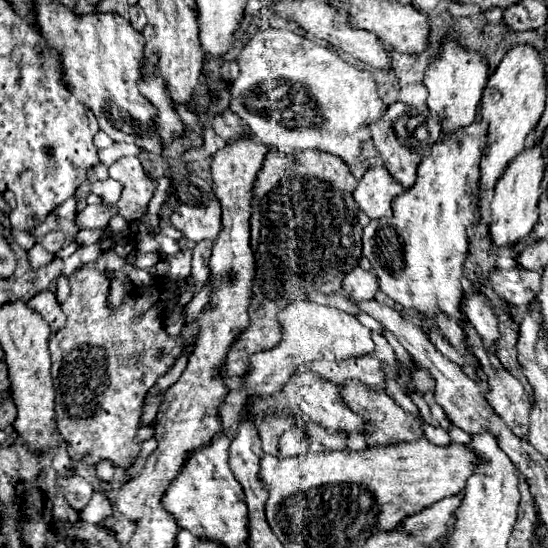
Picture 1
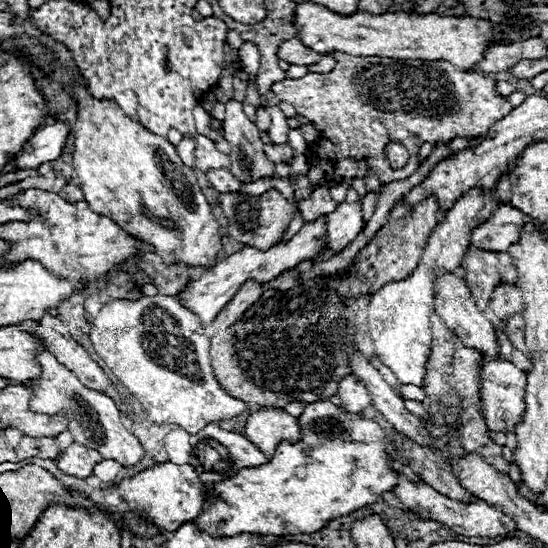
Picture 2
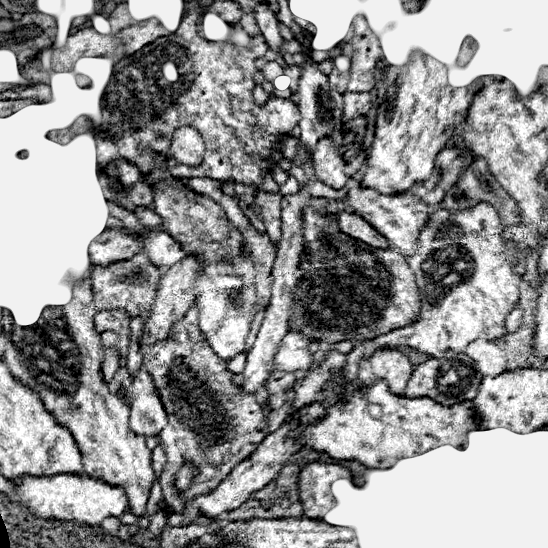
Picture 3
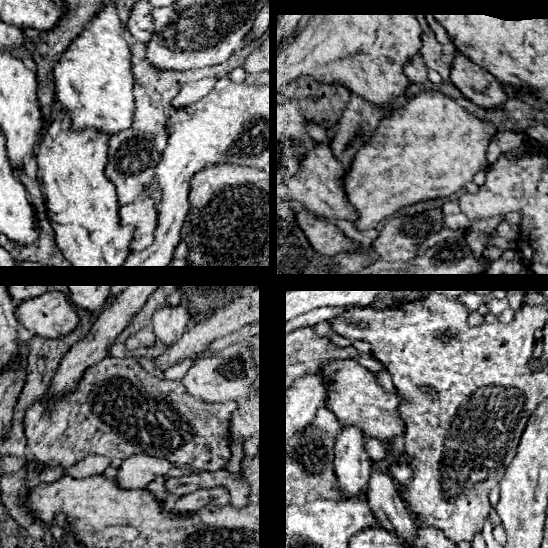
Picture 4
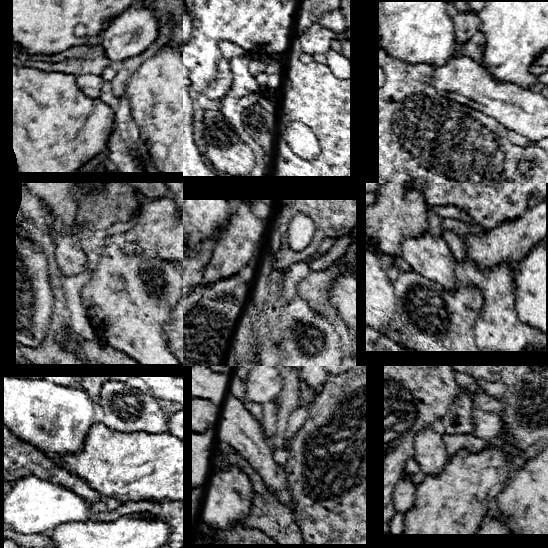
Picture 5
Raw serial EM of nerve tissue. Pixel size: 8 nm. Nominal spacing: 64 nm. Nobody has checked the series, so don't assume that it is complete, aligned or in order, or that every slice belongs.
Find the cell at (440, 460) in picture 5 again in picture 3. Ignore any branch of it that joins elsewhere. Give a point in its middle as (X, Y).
(146, 414)

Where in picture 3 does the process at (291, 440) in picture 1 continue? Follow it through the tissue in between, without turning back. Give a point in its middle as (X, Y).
(113, 318)

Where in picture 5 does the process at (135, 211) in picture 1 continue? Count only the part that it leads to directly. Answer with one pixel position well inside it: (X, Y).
(274, 2)

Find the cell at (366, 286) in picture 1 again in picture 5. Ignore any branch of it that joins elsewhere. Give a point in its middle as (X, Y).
(264, 384)

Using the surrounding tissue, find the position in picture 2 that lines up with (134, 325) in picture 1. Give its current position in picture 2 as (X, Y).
(359, 134)

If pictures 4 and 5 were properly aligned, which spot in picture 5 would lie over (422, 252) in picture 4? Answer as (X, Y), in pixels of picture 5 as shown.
(251, 143)

